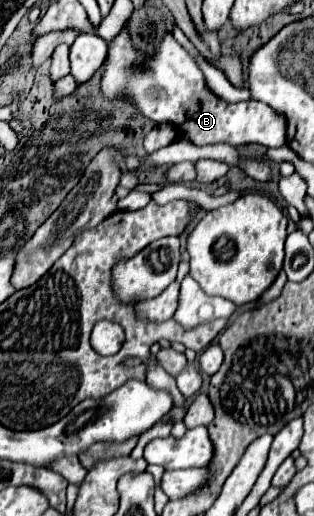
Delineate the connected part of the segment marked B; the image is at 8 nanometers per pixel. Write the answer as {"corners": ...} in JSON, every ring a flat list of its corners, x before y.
{"corners":[[122,30,108,46,108,58,102,76,102,94,108,98,128,96,128,100,156,124,172,124,194,144,228,142,232,146,262,144,278,148,286,144,286,122,268,104,258,100,230,104,218,98,206,84,196,58,184,50,172,34,164,36,158,54,142,56,132,48,130,36]]}

